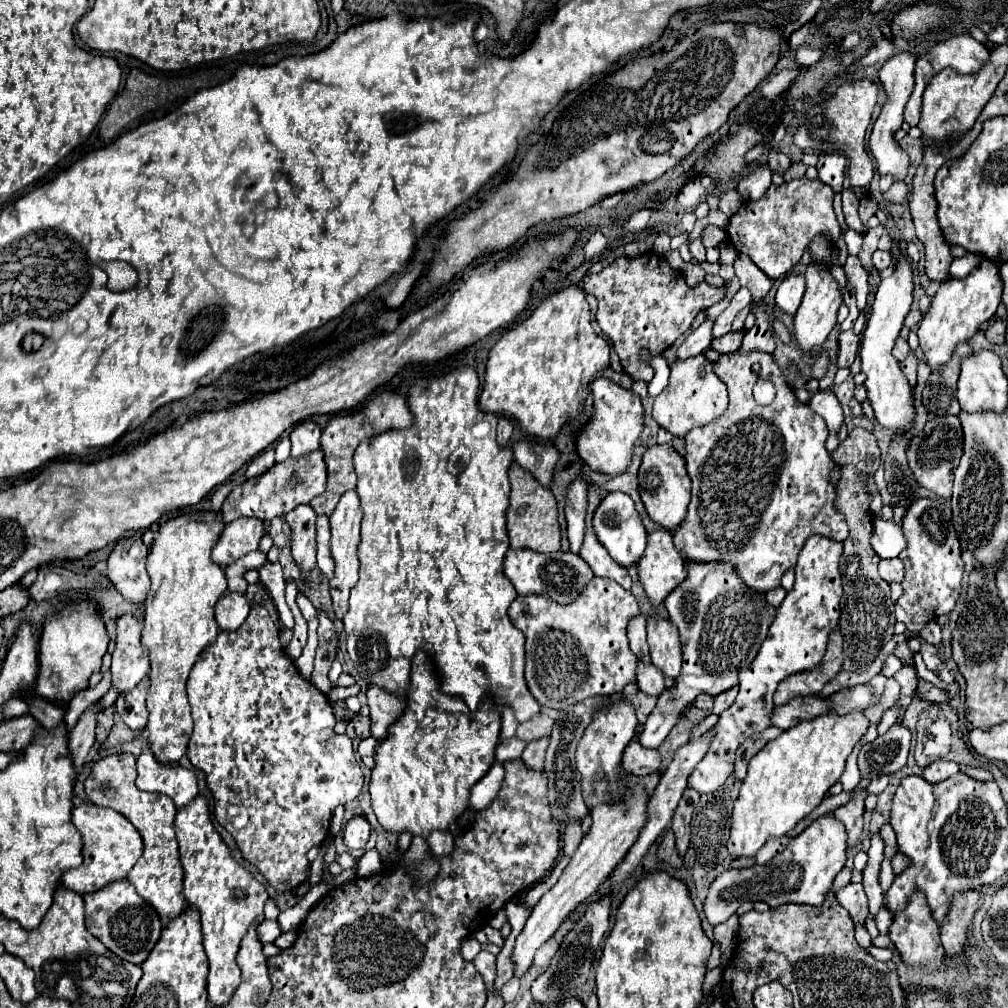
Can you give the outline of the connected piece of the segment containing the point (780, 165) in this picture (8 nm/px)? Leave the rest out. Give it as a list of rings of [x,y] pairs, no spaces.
[[[770,150],[770,154],[768,154],[768,166],[772,168],[772,172],[784,174],[784,172],[790,168],[790,158],[784,156],[784,154],[778,152],[778,150]]]

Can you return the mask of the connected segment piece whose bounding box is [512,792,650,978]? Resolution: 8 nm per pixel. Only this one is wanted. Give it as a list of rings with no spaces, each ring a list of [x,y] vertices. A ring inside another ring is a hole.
[[[632,792],[632,796],[628,796],[628,800],[620,800],[620,804],[598,804],[598,808],[592,808],[592,828],[588,836],[582,838],[578,850],[574,852],[570,864],[566,866],[554,888],[546,892],[532,908],[532,916],[528,918],[522,934],[516,938],[516,946],[512,952],[512,960],[516,964],[516,978],[520,978],[530,968],[536,950],[558,930],[564,918],[588,896],[592,896],[592,892],[614,872],[616,864],[626,856],[628,848],[636,842],[640,828],[644,828],[646,824],[648,800],[650,794],[644,796],[644,792]]]

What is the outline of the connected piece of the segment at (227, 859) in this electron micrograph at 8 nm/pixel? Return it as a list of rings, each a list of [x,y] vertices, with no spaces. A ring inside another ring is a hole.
[[[198,794],[192,804],[186,804],[176,812],[174,830],[184,866],[184,898],[188,904],[196,906],[202,916],[204,948],[210,960],[208,1000],[212,1006],[224,1006],[240,984],[240,968],[236,964],[240,940],[248,932],[248,926],[254,922],[254,918],[264,914],[268,892],[246,868],[242,868],[232,858],[230,848],[224,844],[210,820],[208,800],[204,796]]]

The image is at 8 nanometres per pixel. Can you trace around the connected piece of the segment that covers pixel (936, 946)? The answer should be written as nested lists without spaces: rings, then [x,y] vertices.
[[[914,892],[912,900],[908,900],[904,912],[896,912],[892,916],[888,936],[894,942],[894,946],[900,952],[904,962],[908,962],[912,966],[926,966],[930,972],[938,972],[938,966],[942,964],[942,956],[944,956],[944,948],[940,944],[940,926],[936,924],[936,920],[932,920],[932,910],[928,908],[928,902],[924,900],[922,892],[918,892],[918,894]]]

